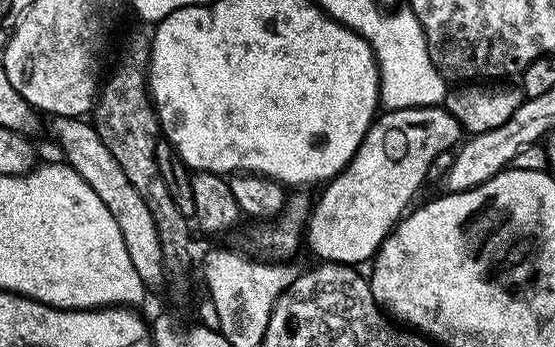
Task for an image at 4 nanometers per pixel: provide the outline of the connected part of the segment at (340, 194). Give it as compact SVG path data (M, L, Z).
M443 105L415 106L381 113L366 132L358 152L354 152L348 161L348 167L321 189L324 191L317 202L315 199L308 216L306 246L317 254L320 262L337 262L354 267L359 267L360 262L371 263L409 209L408 201L415 196L420 186L416 178L427 179L434 156L452 150L461 141L460 134L460 122Z

